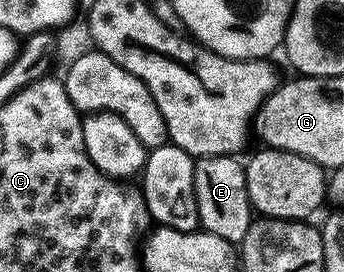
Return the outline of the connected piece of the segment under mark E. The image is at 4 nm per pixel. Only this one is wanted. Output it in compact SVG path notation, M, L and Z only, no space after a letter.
M220 154L210 158L197 158L193 164L195 172L195 200L201 221L200 229L228 242L239 244L247 236L249 223L255 214L249 205L247 180L244 165L236 157Z

